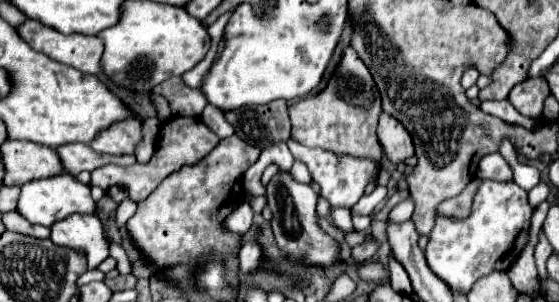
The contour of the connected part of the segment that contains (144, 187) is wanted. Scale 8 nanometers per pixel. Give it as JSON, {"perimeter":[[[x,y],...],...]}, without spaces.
{"perimeter":[[[171,116],[169,120],[163,122],[163,126],[159,130],[159,138],[155,142],[155,152],[147,164],[139,164],[139,162],[135,162],[131,166],[107,164],[107,166],[101,166],[91,172],[91,182],[93,182],[93,186],[99,186],[103,190],[107,190],[111,186],[123,186],[127,190],[127,194],[131,194],[131,200],[141,202],[163,182],[163,178],[167,178],[171,172],[179,170],[185,164],[199,162],[217,144],[219,144],[219,136],[215,132],[211,132],[201,122],[201,118],[197,118],[197,116],[191,116],[191,118]]]}

